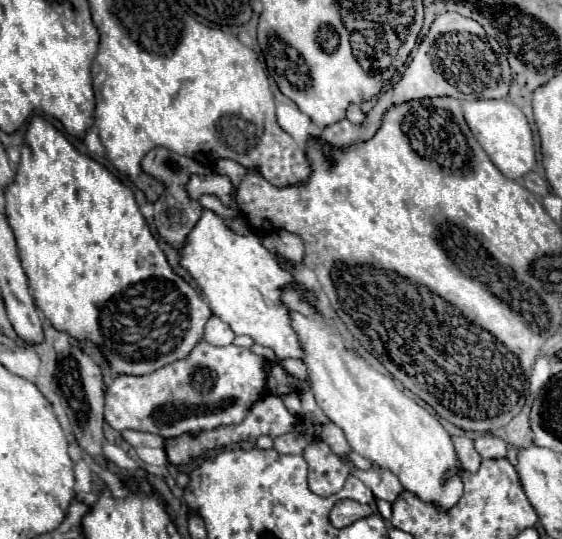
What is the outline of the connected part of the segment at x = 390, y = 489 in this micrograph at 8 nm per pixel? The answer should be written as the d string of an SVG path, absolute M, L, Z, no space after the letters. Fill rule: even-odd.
M352 467L350 473L354 477L358 477L374 493L376 499L384 499L388 503L394 503L400 497L400 493L404 491L398 477L386 469L380 469L380 467L372 467L368 471L360 471L360 469Z

